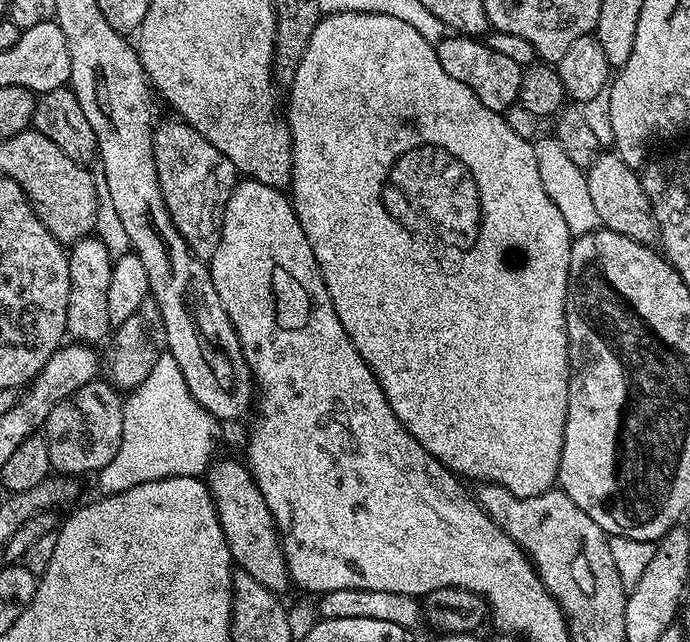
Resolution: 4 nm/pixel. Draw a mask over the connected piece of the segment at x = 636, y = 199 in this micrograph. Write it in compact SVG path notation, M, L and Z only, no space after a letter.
M601 151L596 161L586 169L586 186L590 186L590 199L594 201L594 211L603 227L626 234L626 238L634 238L634 242L639 244L652 246L657 243L658 229L652 213L652 201L644 192L640 172L626 166L615 151Z

